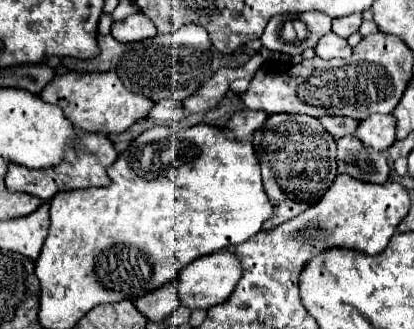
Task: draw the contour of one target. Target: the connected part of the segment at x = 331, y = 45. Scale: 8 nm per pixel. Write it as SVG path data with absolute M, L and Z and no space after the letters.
M327 33L315 47L315 53L321 59L347 59L351 57L351 47L347 43L347 39L335 35L335 33Z

